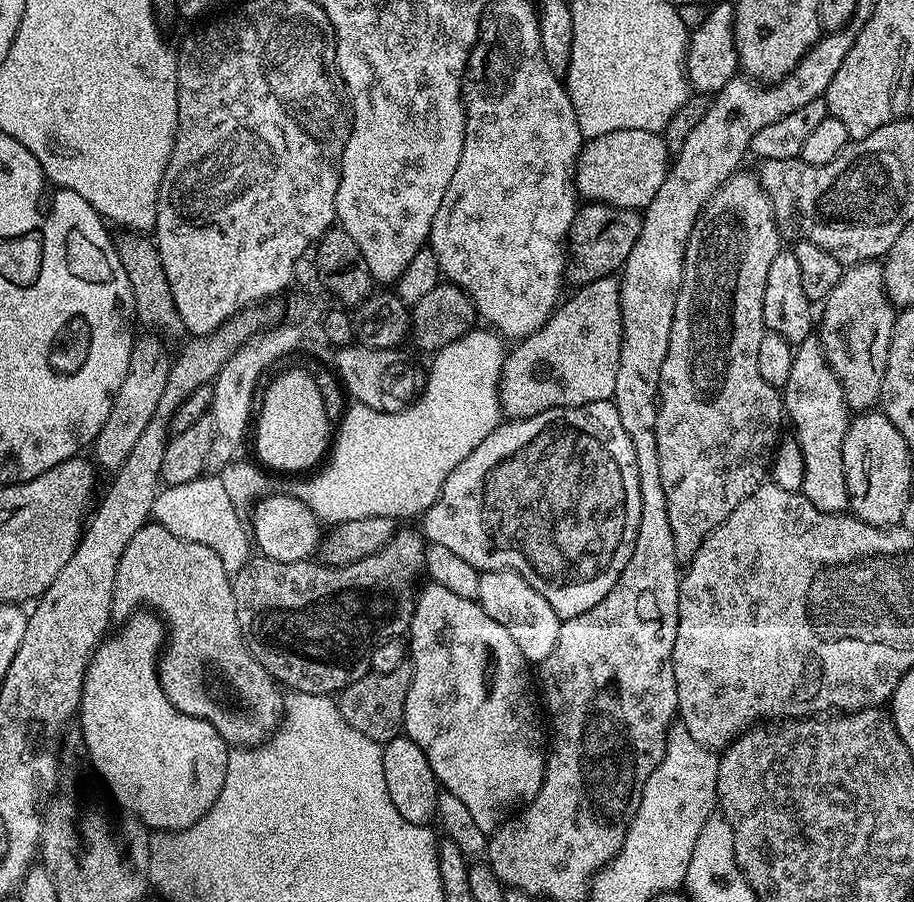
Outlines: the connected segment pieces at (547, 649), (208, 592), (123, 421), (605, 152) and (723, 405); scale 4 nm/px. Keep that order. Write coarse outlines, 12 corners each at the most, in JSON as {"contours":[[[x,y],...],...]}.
{"contours":[[[507,570],[481,572],[476,600],[529,662],[545,660],[562,618]],[[144,524],[111,619],[164,621],[175,708],[263,744],[284,696],[242,638],[214,550]],[[156,334],[133,343],[110,418],[90,445],[115,474],[150,426],[172,368]],[[614,130],[581,147],[585,201],[643,210],[667,178],[661,133]],[[737,171],[684,255],[656,409],[687,562],[782,439],[758,370],[770,198]]]}

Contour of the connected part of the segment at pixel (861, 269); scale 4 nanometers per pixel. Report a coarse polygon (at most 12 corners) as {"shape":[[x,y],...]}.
{"shape":[[875,260],[845,267],[818,339],[853,413],[880,403],[898,312]]}

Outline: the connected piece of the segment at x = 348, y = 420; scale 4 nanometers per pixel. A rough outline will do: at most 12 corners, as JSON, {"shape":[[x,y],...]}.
{"shape":[[470,331],[407,406],[345,407],[291,495],[328,526],[423,517],[502,423],[506,344]]}

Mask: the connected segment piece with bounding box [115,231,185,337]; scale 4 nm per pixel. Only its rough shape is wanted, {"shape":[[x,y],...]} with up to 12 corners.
{"shape":[[125,231],[115,246],[135,319],[183,333],[155,243]]}

